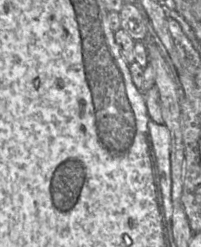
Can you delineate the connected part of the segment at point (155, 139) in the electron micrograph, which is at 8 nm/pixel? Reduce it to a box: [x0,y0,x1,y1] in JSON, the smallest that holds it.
[149,120,172,181]

